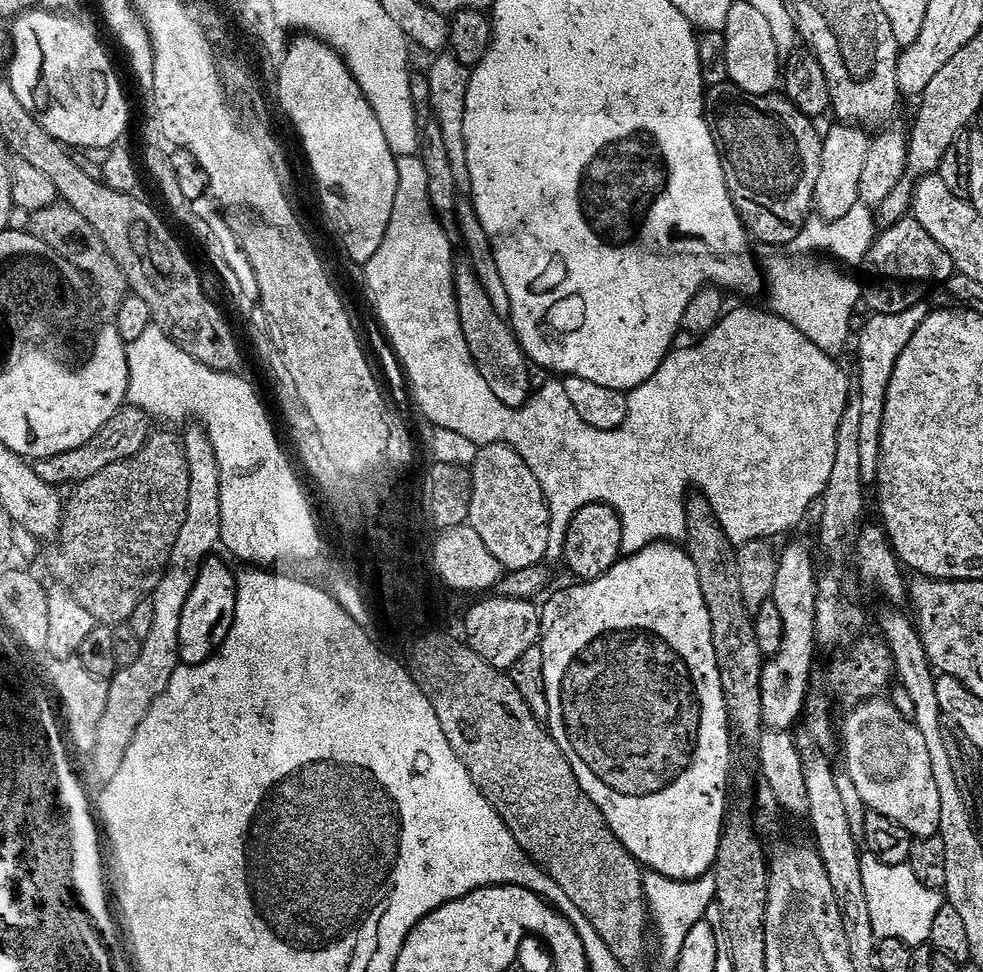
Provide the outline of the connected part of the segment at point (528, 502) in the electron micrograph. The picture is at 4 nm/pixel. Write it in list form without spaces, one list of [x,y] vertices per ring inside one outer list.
[[[486,444],[476,453],[476,461],[470,466],[472,474],[472,497],[470,498],[470,514],[468,524],[486,542],[486,550],[498,558],[498,562],[508,572],[517,572],[537,567],[548,555],[550,542],[550,518],[548,503],[544,497],[538,478],[534,478],[534,470],[526,466],[509,444]]]

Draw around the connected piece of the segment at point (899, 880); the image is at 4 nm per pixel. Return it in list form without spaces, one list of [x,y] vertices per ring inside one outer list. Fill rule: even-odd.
[[[864,854],[860,857],[860,865],[862,886],[866,886],[866,903],[870,905],[870,923],[874,926],[877,941],[898,938],[909,946],[927,945],[932,939],[934,917],[946,902],[945,897],[937,889],[924,885],[908,864],[887,864],[878,858]]]

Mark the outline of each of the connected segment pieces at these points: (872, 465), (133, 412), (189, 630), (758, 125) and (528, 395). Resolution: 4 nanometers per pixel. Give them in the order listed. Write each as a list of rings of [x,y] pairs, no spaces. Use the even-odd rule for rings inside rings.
[[[924,302],[914,305],[900,314],[878,315],[873,313],[862,331],[858,334],[858,366],[860,376],[858,387],[862,394],[861,411],[861,473],[866,486],[877,483],[880,471],[881,426],[885,416],[886,391],[893,377],[897,360],[917,333],[918,327],[926,320],[931,307]]]
[[[125,406],[116,411],[114,418],[110,418],[110,422],[106,422],[106,426],[102,426],[102,430],[98,430],[98,434],[94,434],[94,438],[90,438],[90,442],[82,442],[82,446],[78,446],[78,450],[66,450],[66,454],[54,454],[45,460],[35,461],[34,467],[38,478],[42,478],[42,482],[51,484],[57,490],[64,490],[64,487],[67,489],[69,486],[86,482],[86,478],[94,478],[94,474],[106,470],[106,466],[110,466],[114,462],[134,458],[134,454],[138,454],[138,450],[142,450],[142,446],[153,431],[153,417],[141,408]]]
[[[210,558],[200,568],[198,582],[186,598],[186,610],[182,610],[182,626],[178,626],[180,659],[184,664],[201,664],[217,652],[226,642],[234,626],[236,613],[236,577],[222,561]]]
[[[727,82],[707,89],[704,116],[720,150],[724,173],[734,206],[753,241],[783,246],[794,242],[807,226],[814,212],[818,170],[822,170],[824,137],[816,129],[813,117],[802,113],[784,94],[759,96],[744,92],[738,85]]]
[[[457,263],[454,268],[454,286],[458,302],[458,318],[462,322],[462,334],[466,338],[466,346],[472,355],[472,361],[478,366],[478,374],[486,378],[486,386],[502,402],[511,408],[520,408],[532,399],[534,383],[528,355],[522,350],[520,340],[513,332],[511,323],[494,310],[494,302],[490,302],[482,282],[478,282],[478,274],[471,263]]]

